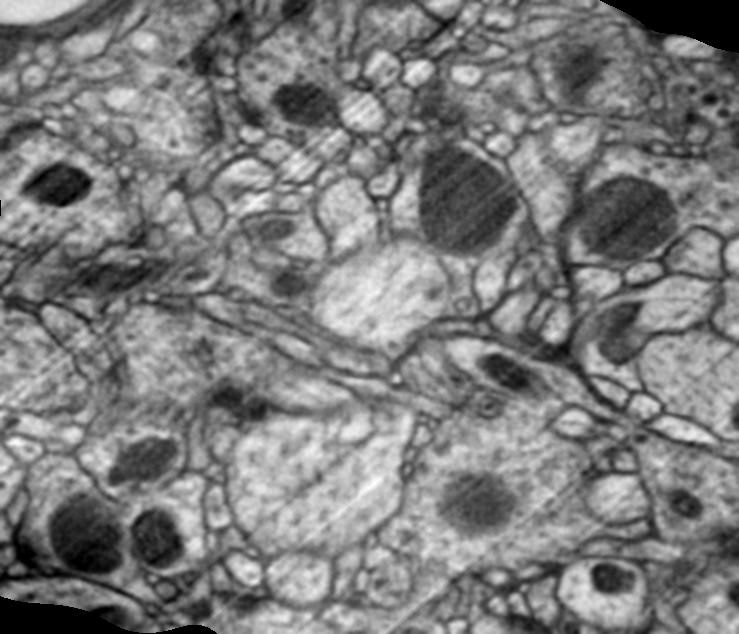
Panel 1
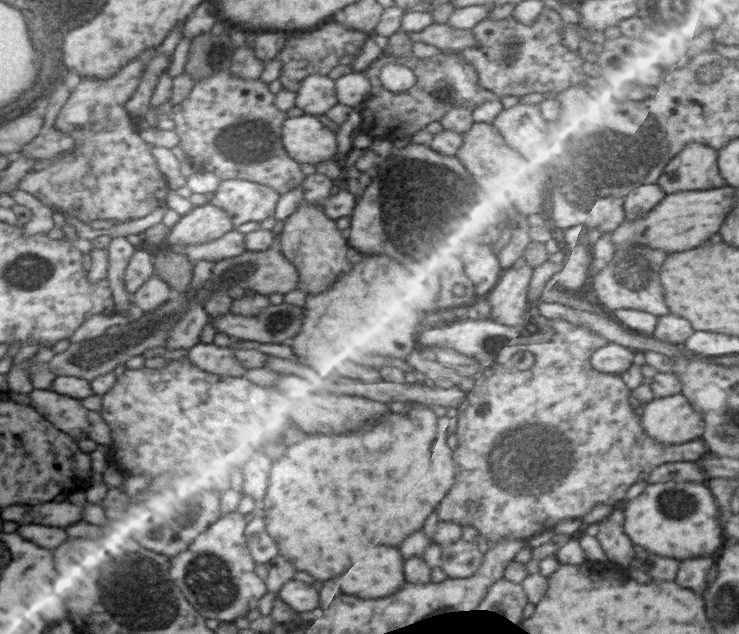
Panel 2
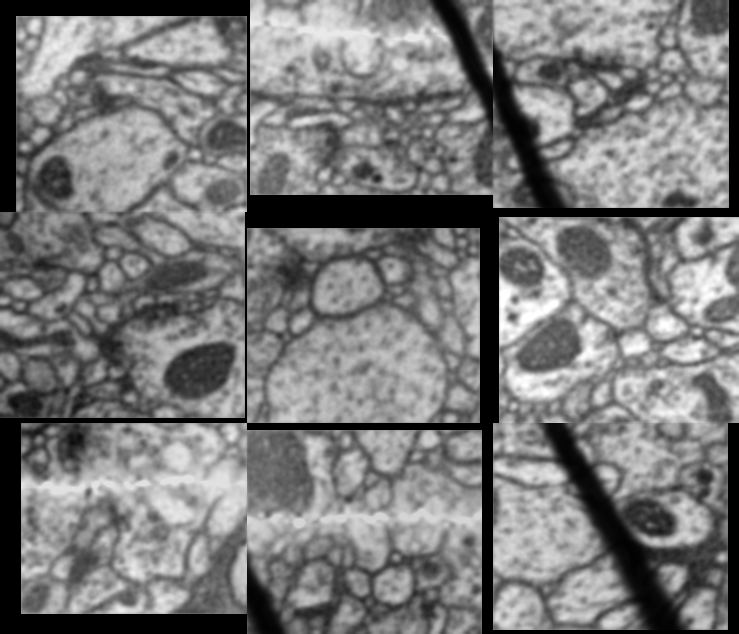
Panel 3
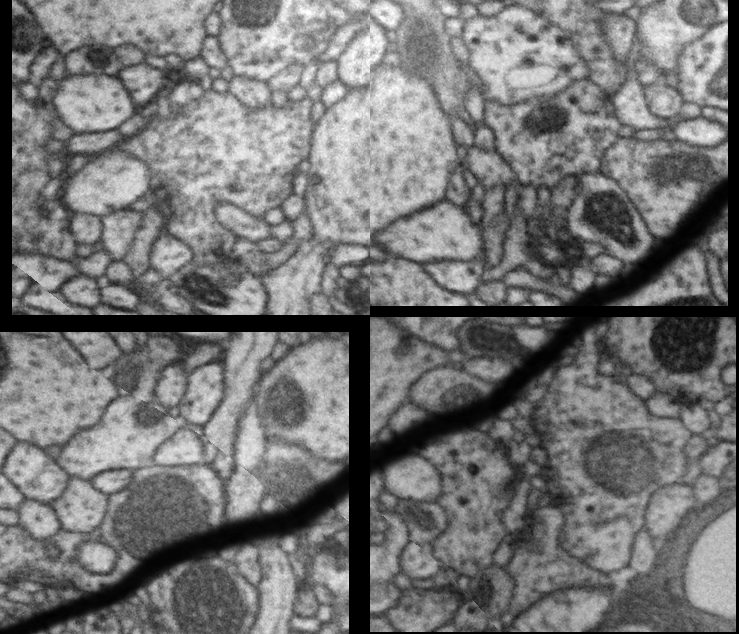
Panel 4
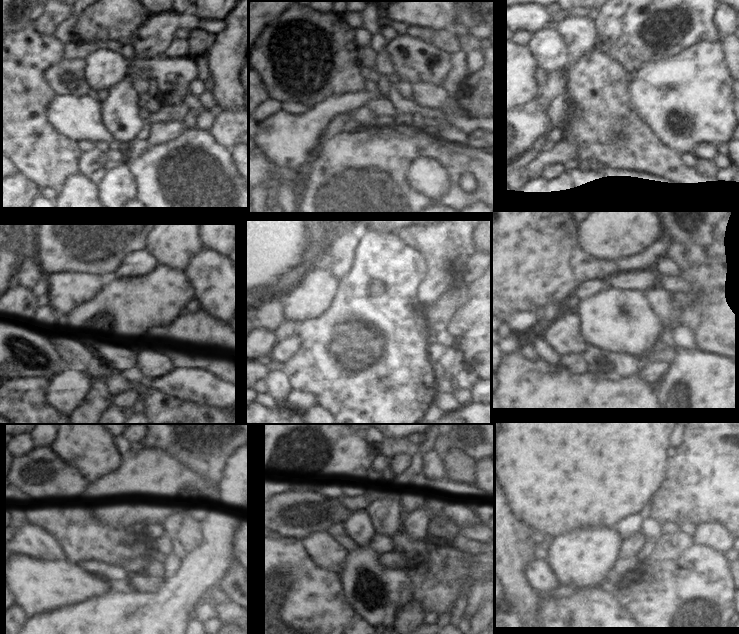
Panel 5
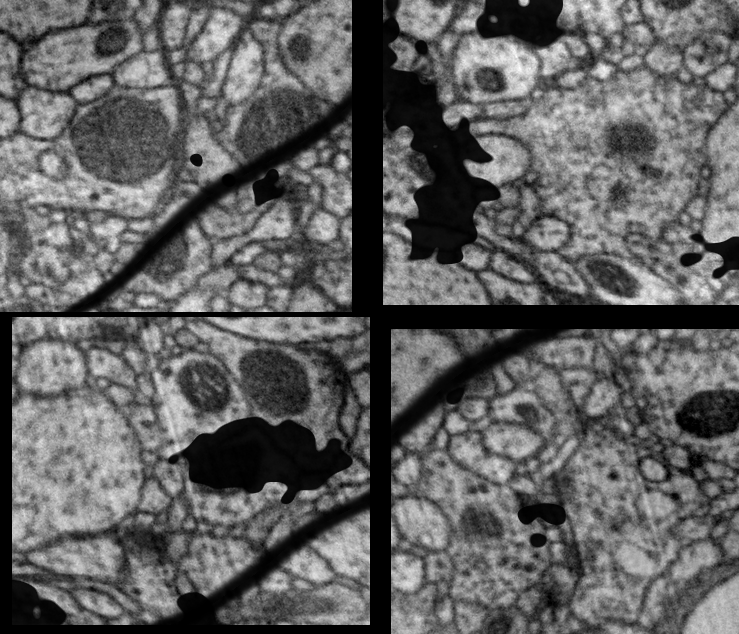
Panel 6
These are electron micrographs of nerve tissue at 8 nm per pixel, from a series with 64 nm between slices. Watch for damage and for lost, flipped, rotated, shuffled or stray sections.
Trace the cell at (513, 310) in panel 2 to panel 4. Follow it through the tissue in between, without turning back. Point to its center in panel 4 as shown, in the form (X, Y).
(205, 392)

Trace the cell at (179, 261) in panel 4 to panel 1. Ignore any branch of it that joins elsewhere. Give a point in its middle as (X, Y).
(575, 423)

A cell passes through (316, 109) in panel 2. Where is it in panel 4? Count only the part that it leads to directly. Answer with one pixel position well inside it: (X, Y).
(420, 559)

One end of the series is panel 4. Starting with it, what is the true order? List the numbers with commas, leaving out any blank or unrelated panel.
4, 5, 3, 6, 1, 2

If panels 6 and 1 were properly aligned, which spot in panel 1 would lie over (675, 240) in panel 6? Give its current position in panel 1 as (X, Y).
(446, 406)

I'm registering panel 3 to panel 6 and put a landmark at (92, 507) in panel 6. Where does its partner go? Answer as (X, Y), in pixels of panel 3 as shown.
(396, 414)

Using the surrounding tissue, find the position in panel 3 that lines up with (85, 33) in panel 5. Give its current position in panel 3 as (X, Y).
(418, 619)

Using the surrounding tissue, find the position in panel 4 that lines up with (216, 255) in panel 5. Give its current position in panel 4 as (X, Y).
(34, 495)

